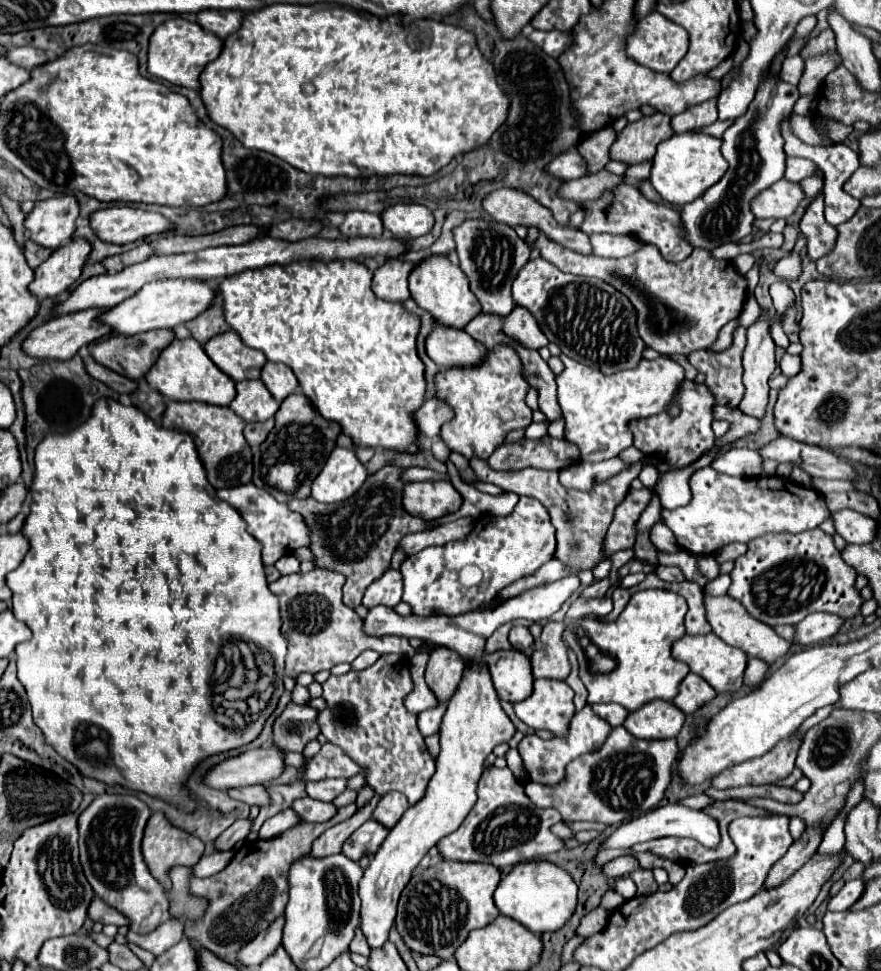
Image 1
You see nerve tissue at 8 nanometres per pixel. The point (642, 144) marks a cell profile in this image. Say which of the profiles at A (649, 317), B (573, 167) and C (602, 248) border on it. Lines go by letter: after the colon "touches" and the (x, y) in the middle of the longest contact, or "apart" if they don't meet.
A: apart
B: apart
C: apart

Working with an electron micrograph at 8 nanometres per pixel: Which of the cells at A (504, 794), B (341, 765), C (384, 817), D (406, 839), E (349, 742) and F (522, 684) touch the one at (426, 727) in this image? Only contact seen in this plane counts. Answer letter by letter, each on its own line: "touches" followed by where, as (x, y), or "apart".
A: apart
B: apart
C: apart
D: touches (442, 716)
E: touches (418, 727)
F: apart

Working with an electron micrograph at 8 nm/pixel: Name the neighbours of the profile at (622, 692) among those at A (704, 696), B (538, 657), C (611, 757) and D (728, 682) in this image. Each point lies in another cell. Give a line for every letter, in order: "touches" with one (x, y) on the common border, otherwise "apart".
A: touches (679, 685)
B: touches (561, 636)
C: apart
D: touches (674, 656)

